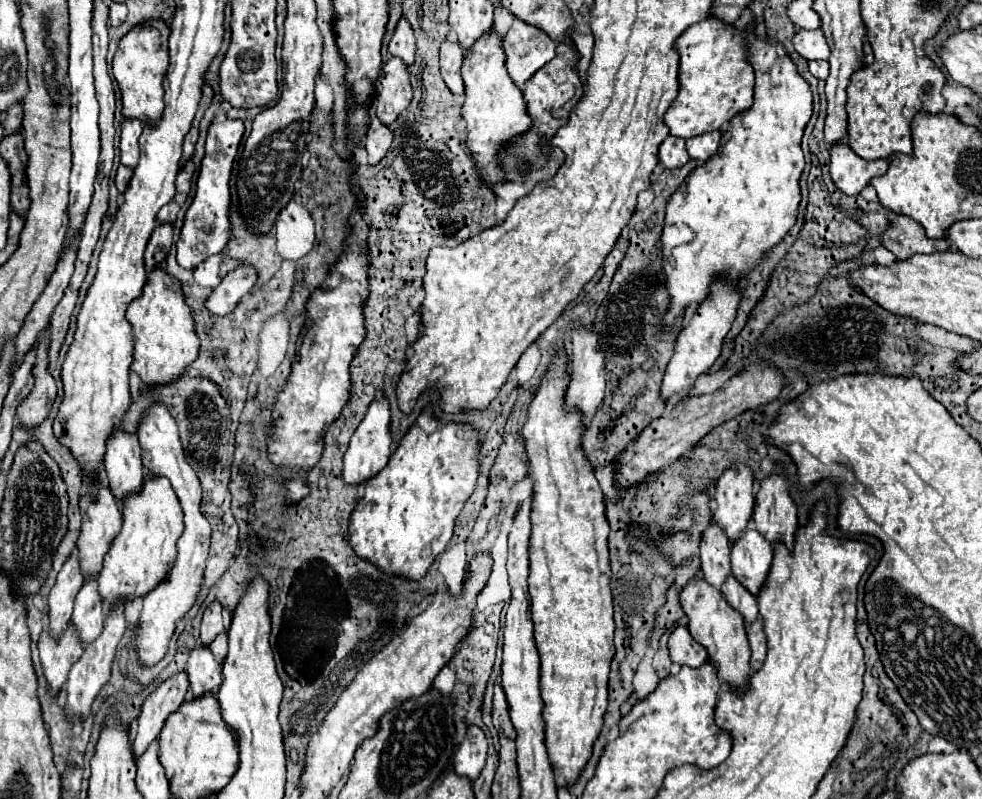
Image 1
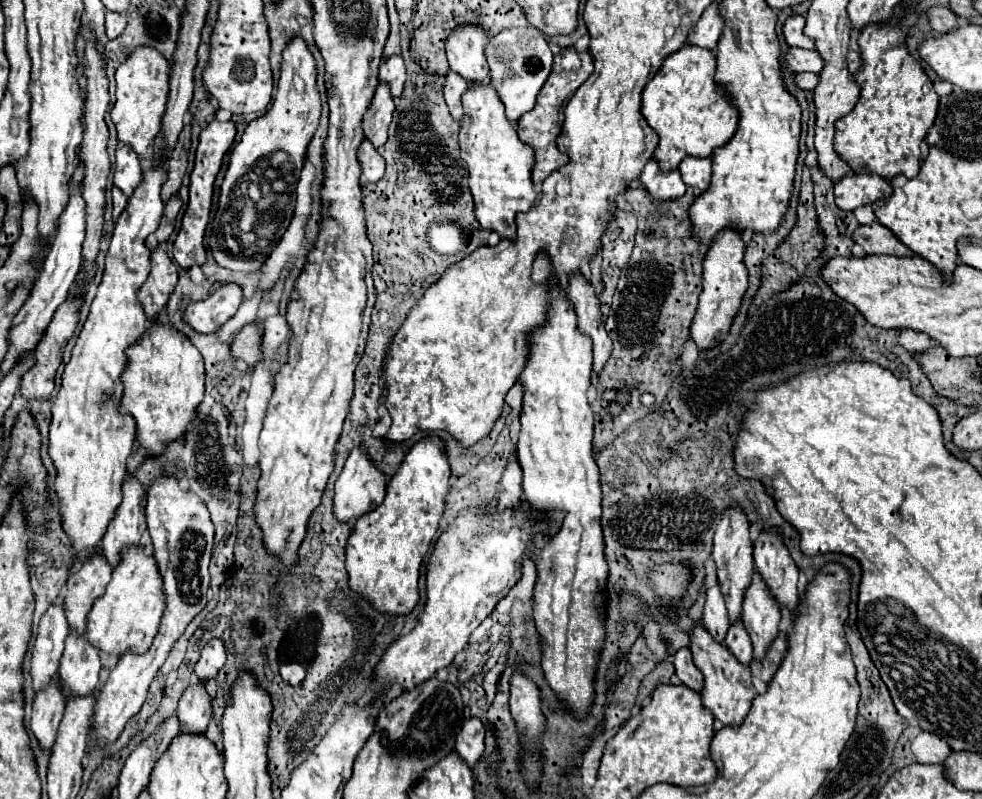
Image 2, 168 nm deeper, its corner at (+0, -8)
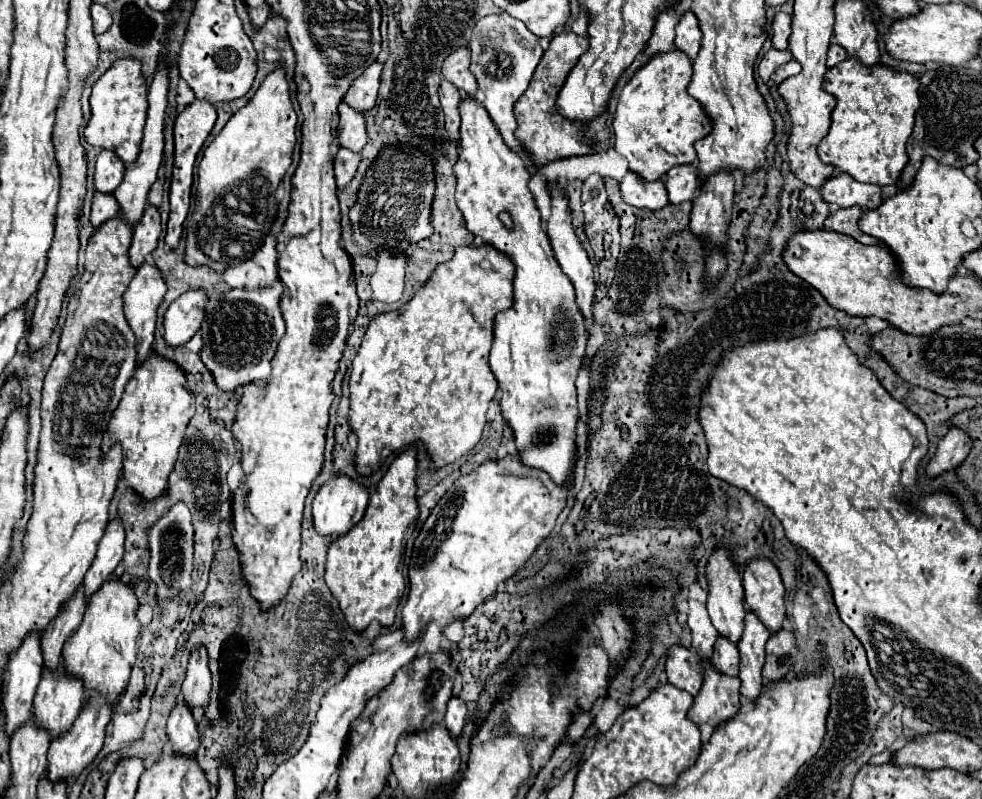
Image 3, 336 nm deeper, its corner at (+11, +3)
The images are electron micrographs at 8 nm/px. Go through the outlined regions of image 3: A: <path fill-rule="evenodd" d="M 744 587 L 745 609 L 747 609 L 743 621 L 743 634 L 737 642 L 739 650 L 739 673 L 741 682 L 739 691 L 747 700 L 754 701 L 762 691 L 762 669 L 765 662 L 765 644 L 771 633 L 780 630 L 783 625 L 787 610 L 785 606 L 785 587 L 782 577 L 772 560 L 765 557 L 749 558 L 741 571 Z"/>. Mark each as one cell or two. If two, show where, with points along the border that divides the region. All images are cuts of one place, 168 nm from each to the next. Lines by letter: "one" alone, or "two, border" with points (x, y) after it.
A: two, border (747, 610), (750, 609), (770, 633)

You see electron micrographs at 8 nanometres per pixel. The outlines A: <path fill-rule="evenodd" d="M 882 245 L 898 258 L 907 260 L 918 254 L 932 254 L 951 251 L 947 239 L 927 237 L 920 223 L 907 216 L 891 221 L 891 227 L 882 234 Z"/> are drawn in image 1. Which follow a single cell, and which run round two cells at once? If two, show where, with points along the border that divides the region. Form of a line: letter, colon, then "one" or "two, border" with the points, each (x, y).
A: one

